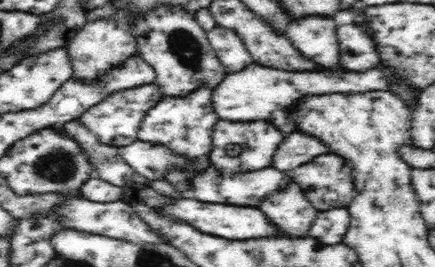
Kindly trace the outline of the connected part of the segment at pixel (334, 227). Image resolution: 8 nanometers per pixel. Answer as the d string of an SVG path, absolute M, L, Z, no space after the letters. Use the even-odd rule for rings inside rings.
M348 207L318 211L313 224L309 227L309 236L329 246L341 244L349 223Z

